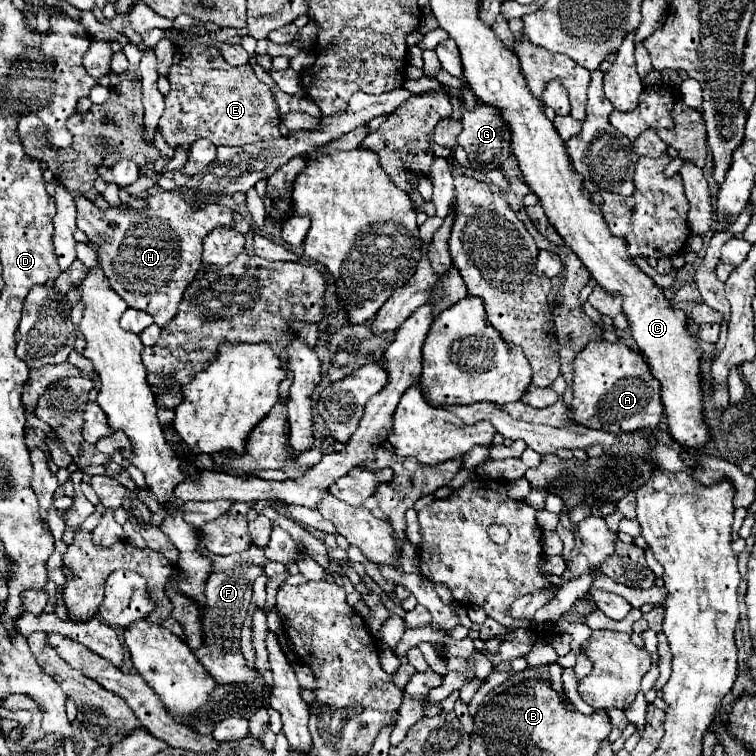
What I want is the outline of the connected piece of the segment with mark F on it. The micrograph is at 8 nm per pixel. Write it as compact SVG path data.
M248 566L246 570L218 570L212 572L208 582L206 582L206 604L204 604L204 616L202 616L202 632L204 632L204 642L198 650L194 650L196 658L200 664L208 670L208 674L220 684L248 684L260 678L262 674L248 666L246 658L242 656L240 648L240 632L244 626L244 620L248 618L248 608L252 600L252 582L260 574L258 566Z

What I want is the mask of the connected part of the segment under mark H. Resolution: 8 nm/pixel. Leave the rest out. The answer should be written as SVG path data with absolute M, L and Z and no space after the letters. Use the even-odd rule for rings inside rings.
M172 192L148 196L148 208L144 210L100 210L82 194L74 196L74 202L78 208L78 228L88 234L90 242L102 248L98 260L112 288L128 306L148 312L158 326L168 324L176 316L182 294L198 272L204 236L212 228L234 224L230 208L220 204L206 204L206 208L198 208ZM130 224L132 238L128 236Z

